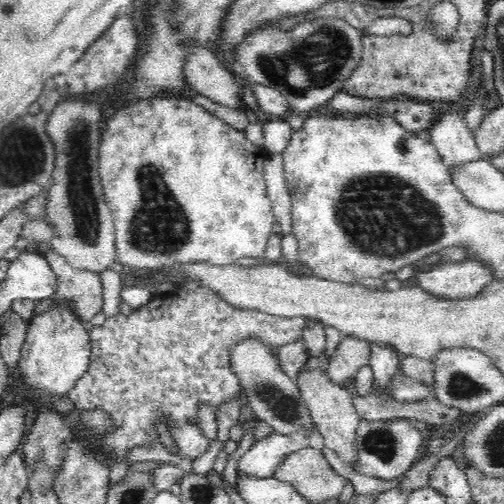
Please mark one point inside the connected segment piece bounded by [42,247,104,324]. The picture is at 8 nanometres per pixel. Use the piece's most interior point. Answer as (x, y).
(83, 289)

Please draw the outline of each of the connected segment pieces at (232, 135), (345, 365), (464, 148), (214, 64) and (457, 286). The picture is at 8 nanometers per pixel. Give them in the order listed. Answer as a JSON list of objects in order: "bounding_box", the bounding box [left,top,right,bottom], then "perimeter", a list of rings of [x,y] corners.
[{"bounding_box":[97,96,275,274],"perimeter":[[[158,96],[152,98],[152,102],[138,102],[134,106],[122,108],[118,114],[114,114],[108,120],[108,126],[105,125],[101,132],[97,157],[101,188],[112,213],[113,244],[115,244],[118,267],[122,265],[122,267],[128,266],[128,268],[148,268],[148,270],[160,270],[172,274],[174,268],[188,267],[189,265],[222,267],[236,264],[240,258],[254,258],[258,263],[264,262],[264,250],[266,250],[269,236],[273,234],[271,228],[275,221],[267,197],[267,184],[263,173],[263,164],[267,155],[267,150],[251,143],[244,131],[232,128],[222,118],[191,100]]]},{"bounding_box":[326,336,371,386],"perimeter":[[[347,336],[336,346],[336,352],[332,354],[326,365],[328,375],[332,381],[343,386],[346,380],[356,374],[356,371],[369,364],[371,342]]]},{"bounding_box":[430,108,482,170],"perimeter":[[[450,108],[430,128],[430,142],[436,145],[449,170],[460,170],[472,162],[482,160],[475,137],[466,128],[463,114]]]},{"bounding_box":[185,43,246,112],"perimeter":[[[190,43],[190,54],[185,67],[185,76],[196,94],[232,110],[246,112],[240,88],[230,70],[213,56],[207,48],[197,48]]]},{"bounding_box":[418,257,495,300],"perimeter":[[[476,257],[462,262],[439,262],[418,274],[418,286],[449,300],[472,298],[494,280],[495,268]]]}]

